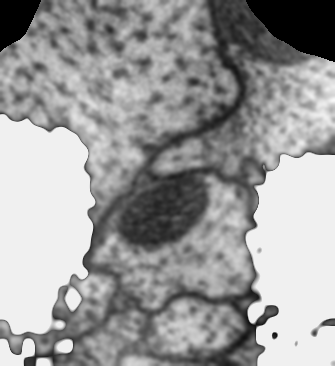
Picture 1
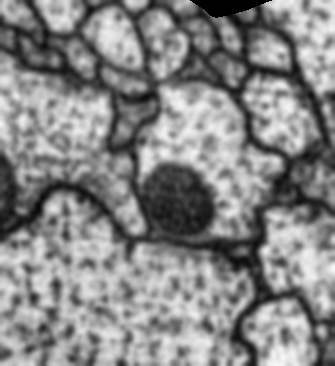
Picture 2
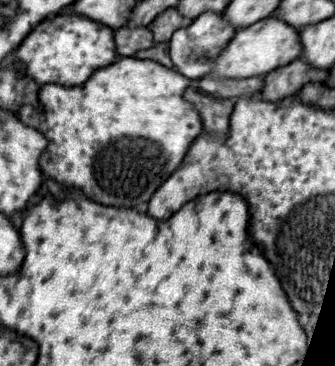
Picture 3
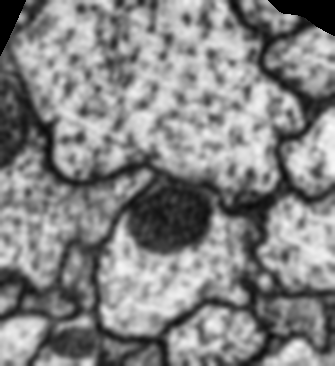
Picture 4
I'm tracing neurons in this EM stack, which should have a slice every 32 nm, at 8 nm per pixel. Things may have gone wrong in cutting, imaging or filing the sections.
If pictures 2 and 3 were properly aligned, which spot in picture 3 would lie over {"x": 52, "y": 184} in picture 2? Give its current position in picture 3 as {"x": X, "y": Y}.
{"x": 249, "y": 200}

